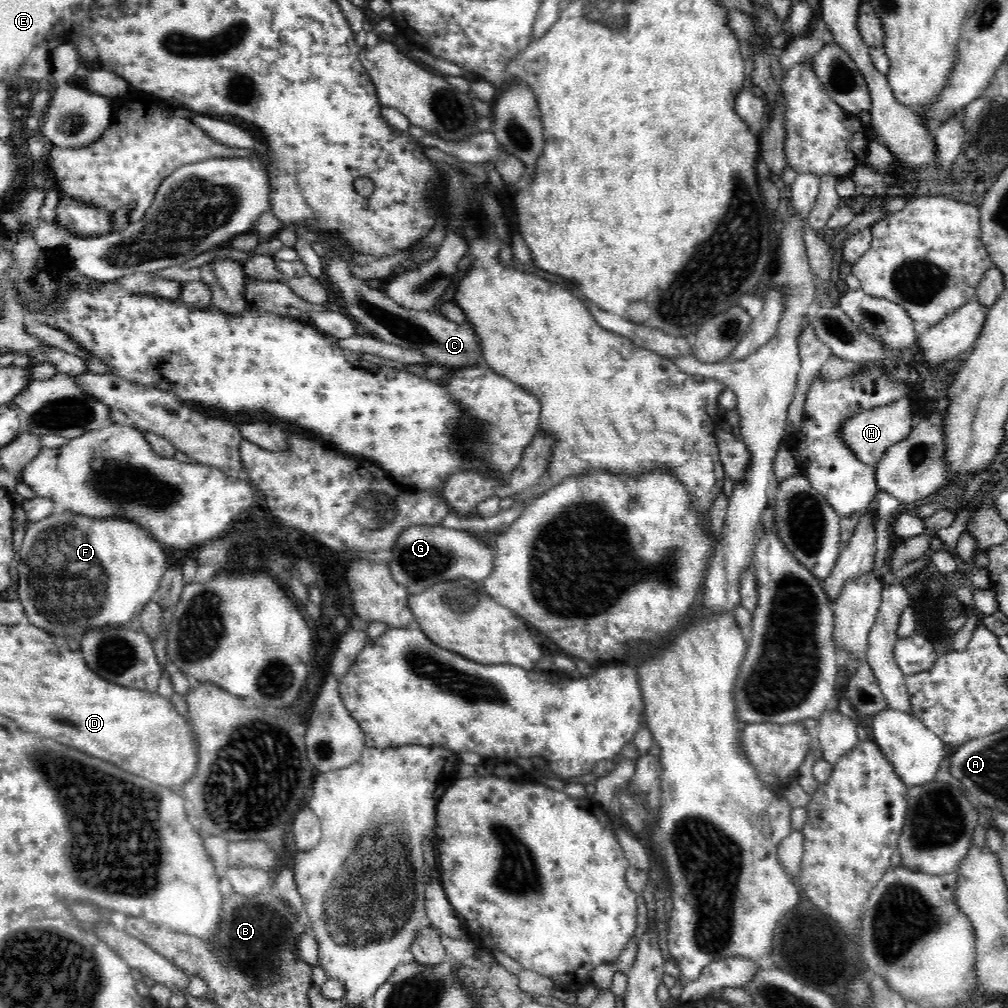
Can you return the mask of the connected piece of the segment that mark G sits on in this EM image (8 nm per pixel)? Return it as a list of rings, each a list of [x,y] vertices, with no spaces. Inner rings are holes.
[[[412,525],[400,534],[391,549],[391,575],[401,586],[418,584],[418,592],[457,578],[470,578],[474,582],[480,582],[491,574],[496,558],[495,552],[487,545],[480,542],[477,534],[465,530],[444,528],[442,525]]]

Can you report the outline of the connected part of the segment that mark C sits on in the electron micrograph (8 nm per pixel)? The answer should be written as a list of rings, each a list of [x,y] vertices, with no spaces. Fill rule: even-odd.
[[[332,257],[328,259],[326,268],[326,276],[330,282],[336,284],[338,290],[342,292],[342,298],[346,303],[344,311],[362,331],[392,344],[420,349],[426,355],[426,362],[430,365],[438,364],[446,368],[449,366],[488,367],[487,361],[483,358],[482,364],[478,364],[482,348],[478,346],[479,340],[470,326],[458,325],[446,320],[434,310],[402,308],[402,305],[398,305],[396,301],[388,298],[388,294],[384,293],[384,285],[374,288],[374,286],[370,286],[368,281],[354,277],[352,264],[344,258]]]

